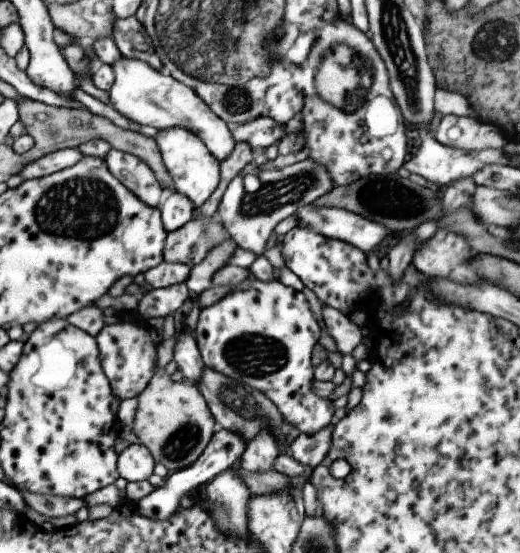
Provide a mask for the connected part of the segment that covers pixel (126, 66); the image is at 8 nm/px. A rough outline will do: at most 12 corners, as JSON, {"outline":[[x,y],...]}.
{"outline":[[140,59],[110,65],[108,104],[158,130],[184,127],[224,161],[229,126]]}

